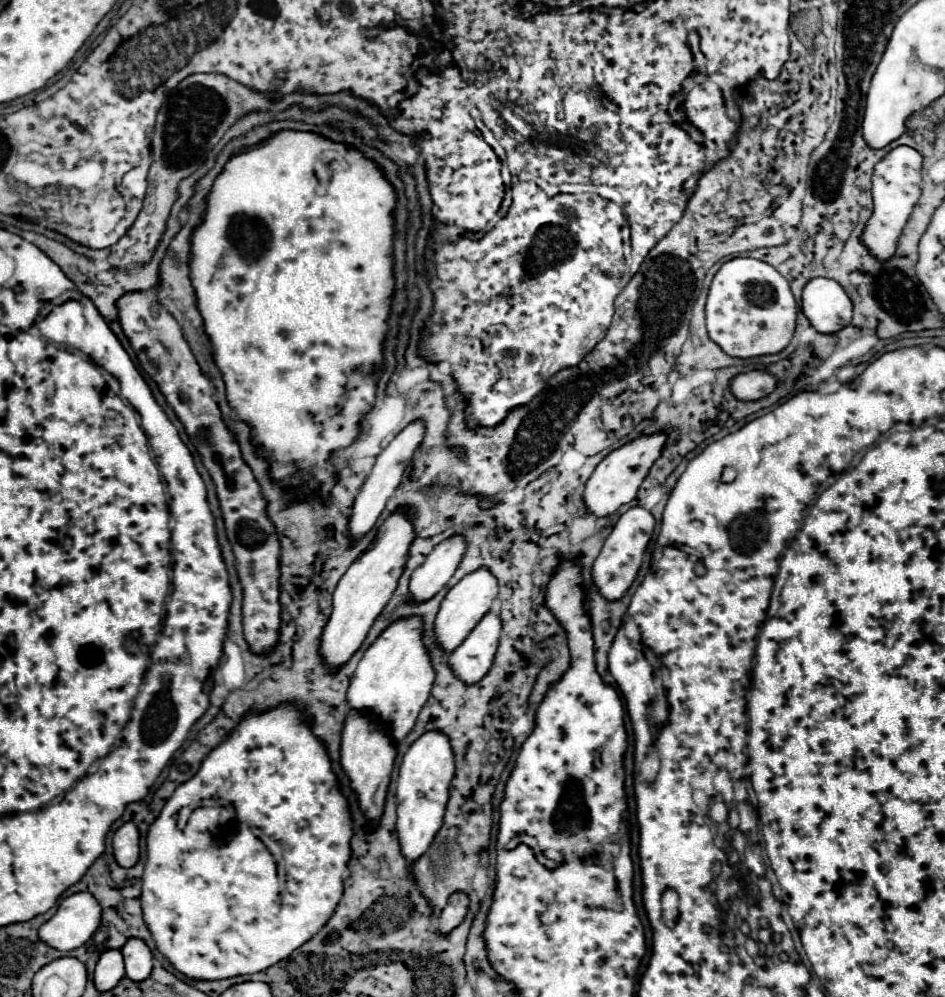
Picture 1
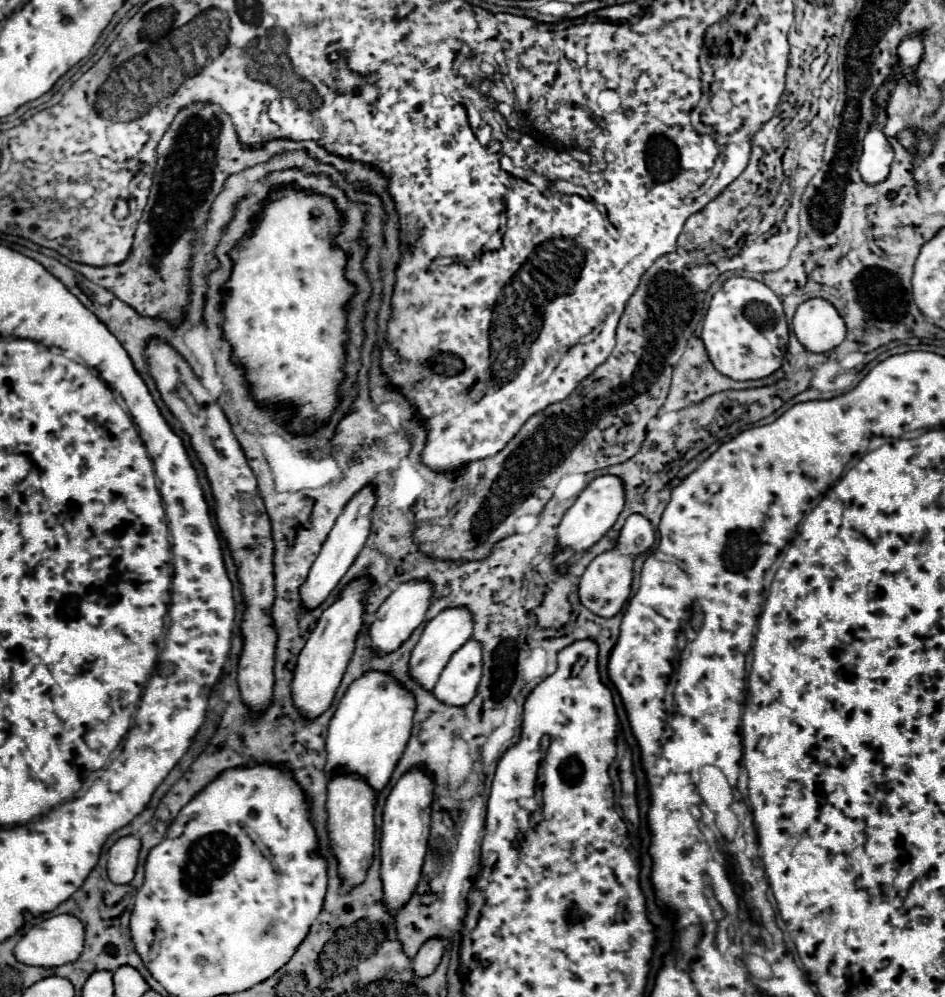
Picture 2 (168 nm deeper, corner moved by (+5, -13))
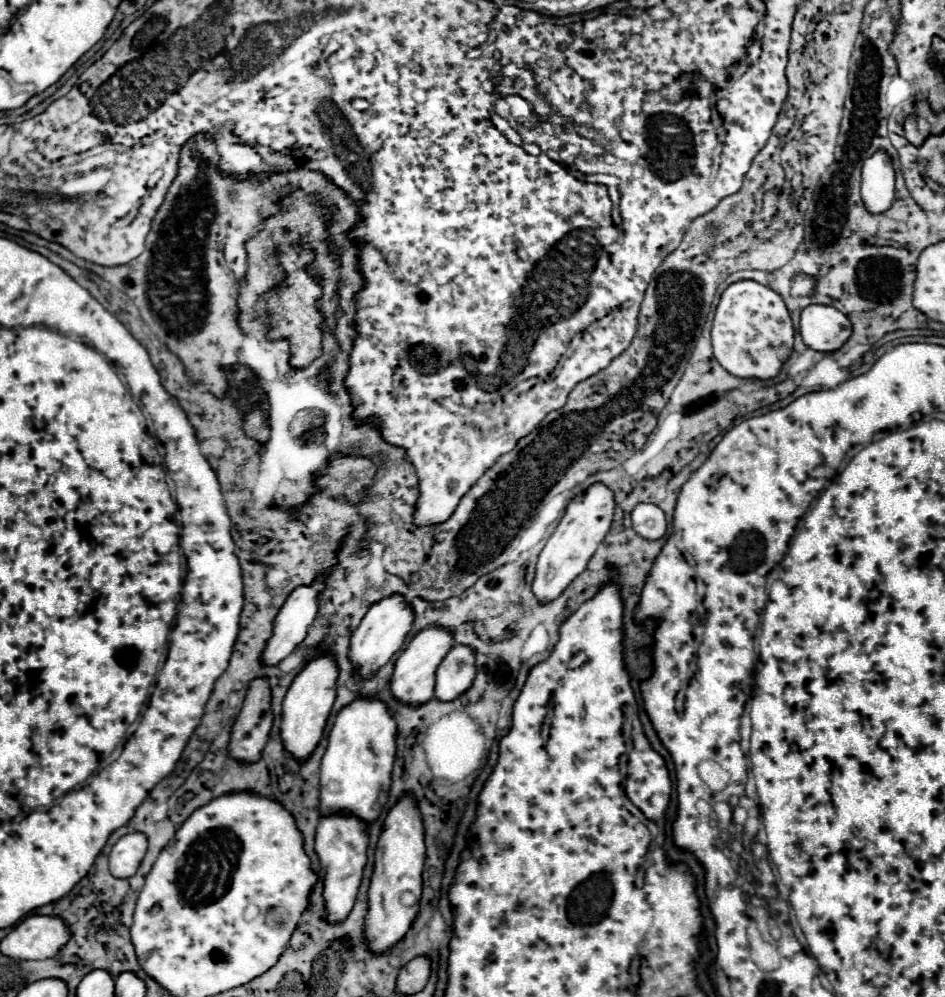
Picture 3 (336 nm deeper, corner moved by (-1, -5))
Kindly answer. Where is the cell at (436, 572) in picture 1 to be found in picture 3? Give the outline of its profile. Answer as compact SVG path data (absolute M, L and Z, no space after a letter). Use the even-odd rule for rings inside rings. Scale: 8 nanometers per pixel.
M392 594L376 602L368 610L360 626L352 632L352 640L350 640L350 658L354 664L358 664L360 676L364 678L372 676L380 666L384 666L404 646L408 632L412 630L414 618L416 618L416 612L412 612L412 604L404 594Z

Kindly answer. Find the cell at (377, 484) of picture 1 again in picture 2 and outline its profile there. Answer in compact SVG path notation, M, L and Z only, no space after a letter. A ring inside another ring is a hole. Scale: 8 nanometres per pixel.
M366 486L362 488L344 508L344 512L340 514L340 518L336 520L332 532L328 534L326 542L322 544L322 550L318 554L318 558L314 560L306 582L300 586L300 604L306 610L314 610L318 608L328 594L336 588L336 584L340 582L340 578L346 574L346 570L350 568L350 564L356 560L358 552L362 550L362 544L366 542L366 536L370 534L370 512L374 508L376 496L374 496L374 488Z

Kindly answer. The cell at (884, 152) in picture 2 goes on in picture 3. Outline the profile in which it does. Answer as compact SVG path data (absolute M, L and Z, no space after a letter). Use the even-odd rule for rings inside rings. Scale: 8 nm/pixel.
M874 152L862 166L862 200L874 214L886 212L894 200L894 168L886 152Z

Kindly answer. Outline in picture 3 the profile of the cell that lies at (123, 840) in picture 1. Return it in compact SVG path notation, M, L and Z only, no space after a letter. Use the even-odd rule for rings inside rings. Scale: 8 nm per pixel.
M142 832L122 836L110 852L110 872L116 878L130 878L136 874L148 850L148 838Z

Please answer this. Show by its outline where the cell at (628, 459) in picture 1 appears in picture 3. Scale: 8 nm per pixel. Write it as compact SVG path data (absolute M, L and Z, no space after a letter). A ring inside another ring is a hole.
M600 482L592 484L588 490L584 490L582 494L576 494L570 500L566 514L562 516L558 528L554 530L548 544L540 552L540 558L536 564L536 580L534 580L532 590L540 602L558 598L566 590L566 586L580 572L584 572L584 568L586 568L588 560L592 558L592 554L596 552L598 544L608 534L608 528L610 528L612 516L614 516L614 508L616 508L614 492L606 484L600 484Z

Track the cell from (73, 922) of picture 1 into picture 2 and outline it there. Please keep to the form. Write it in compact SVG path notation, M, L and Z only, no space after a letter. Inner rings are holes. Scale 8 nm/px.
M60 914L60 916L54 916L54 918L42 920L34 928L30 928L20 938L20 942L14 946L14 956L16 956L18 962L22 962L26 966L54 968L54 966L74 962L82 952L82 940L84 940L82 924L78 924L78 920L74 920L74 916L70 916L70 914Z

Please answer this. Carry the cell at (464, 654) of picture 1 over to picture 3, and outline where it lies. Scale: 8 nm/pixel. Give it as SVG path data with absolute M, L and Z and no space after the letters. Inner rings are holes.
M456 644L436 670L434 696L442 702L462 696L476 678L476 650L472 646Z

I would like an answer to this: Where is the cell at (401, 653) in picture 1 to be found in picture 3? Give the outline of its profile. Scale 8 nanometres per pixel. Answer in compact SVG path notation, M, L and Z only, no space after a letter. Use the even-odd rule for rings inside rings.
M360 696L344 706L330 730L328 748L320 766L320 812L350 812L372 824L386 804L392 766L396 760L396 718L384 700Z

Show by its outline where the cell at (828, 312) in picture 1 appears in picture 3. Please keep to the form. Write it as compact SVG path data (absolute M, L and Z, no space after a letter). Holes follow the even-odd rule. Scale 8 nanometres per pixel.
M810 304L802 310L800 336L812 350L834 352L852 334L850 320L836 308L826 304Z

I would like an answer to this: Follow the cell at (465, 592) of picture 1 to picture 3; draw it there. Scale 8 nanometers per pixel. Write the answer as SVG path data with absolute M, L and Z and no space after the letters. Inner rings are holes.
M424 628L424 632L418 632L410 640L410 644L402 652L402 656L396 660L396 668L394 668L394 676L392 676L392 694L400 702L418 706L418 704L424 704L434 698L436 668L440 666L444 656L452 650L454 638L456 636L452 636L452 632L448 632L448 628Z

